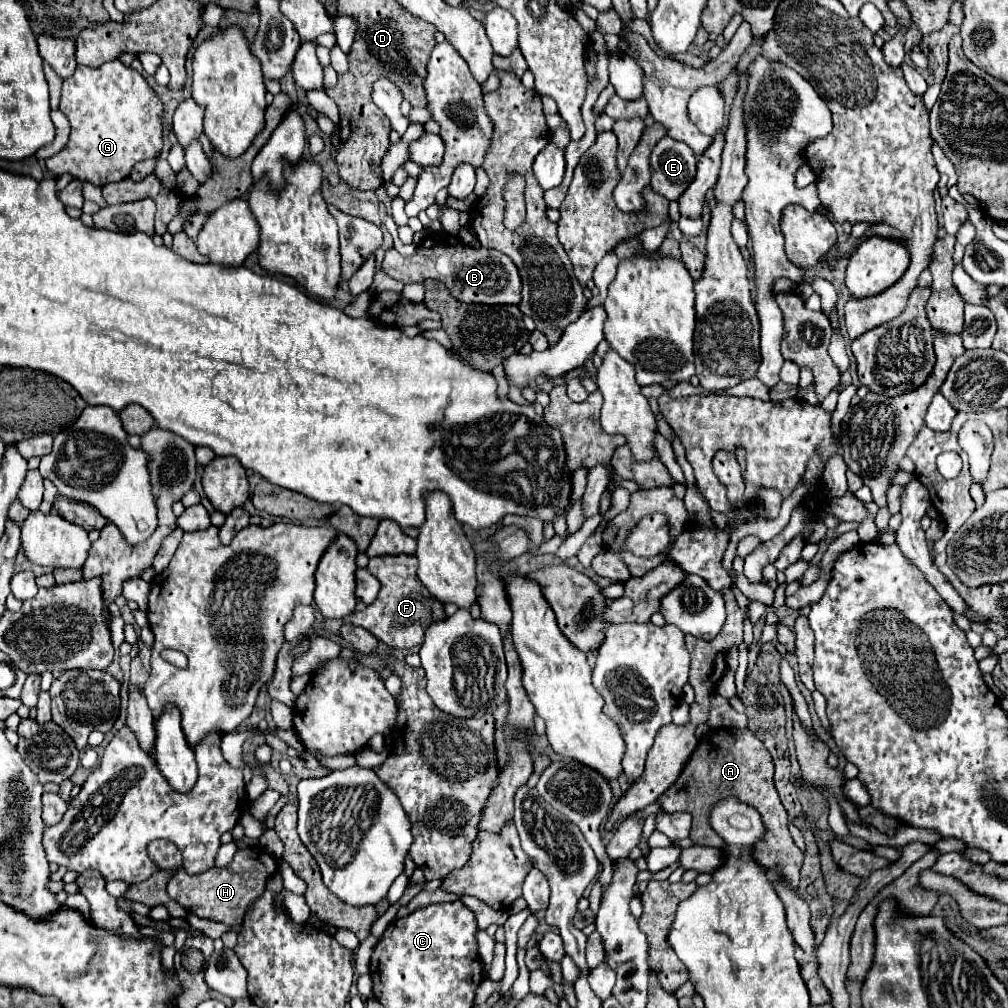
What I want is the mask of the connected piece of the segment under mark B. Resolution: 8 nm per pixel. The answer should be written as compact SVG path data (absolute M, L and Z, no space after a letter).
M448 232L428 234L418 246L416 254L410 258L400 256L394 248L386 252L382 270L404 284L422 282L426 278L442 280L450 294L460 302L480 302L480 304L518 304L520 302L520 274L514 262L500 254L498 250L488 248L472 248L464 244L460 238Z

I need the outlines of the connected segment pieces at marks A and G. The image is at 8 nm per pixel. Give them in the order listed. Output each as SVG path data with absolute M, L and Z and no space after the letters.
M720 728L716 732L708 732L698 740L696 750L692 752L690 760L686 762L680 778L668 788L662 798L658 798L658 804L664 812L688 812L692 814L692 830L690 840L694 844L714 846L722 848L724 844L714 834L714 830L708 824L708 810L712 804L716 804L722 798L734 796L740 802L754 806L762 822L768 830L764 840L756 846L756 858L762 866L774 872L774 878L788 882L794 890L798 890L800 882L800 870L804 854L794 844L790 832L788 832L788 814L778 798L778 792L772 782L774 776L774 764L770 758L770 752L764 748L764 744L748 730L748 728Z
M120 60L100 68L78 66L72 78L64 80L60 112L70 120L70 140L58 154L46 158L46 168L54 174L72 174L96 186L128 178L136 162L156 158L162 150L162 102L142 74Z

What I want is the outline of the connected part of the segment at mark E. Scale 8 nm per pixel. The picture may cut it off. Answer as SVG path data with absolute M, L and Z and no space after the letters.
M662 138L656 142L650 154L652 182L650 186L666 200L678 200L696 174L696 156L688 150L688 144L674 138Z

